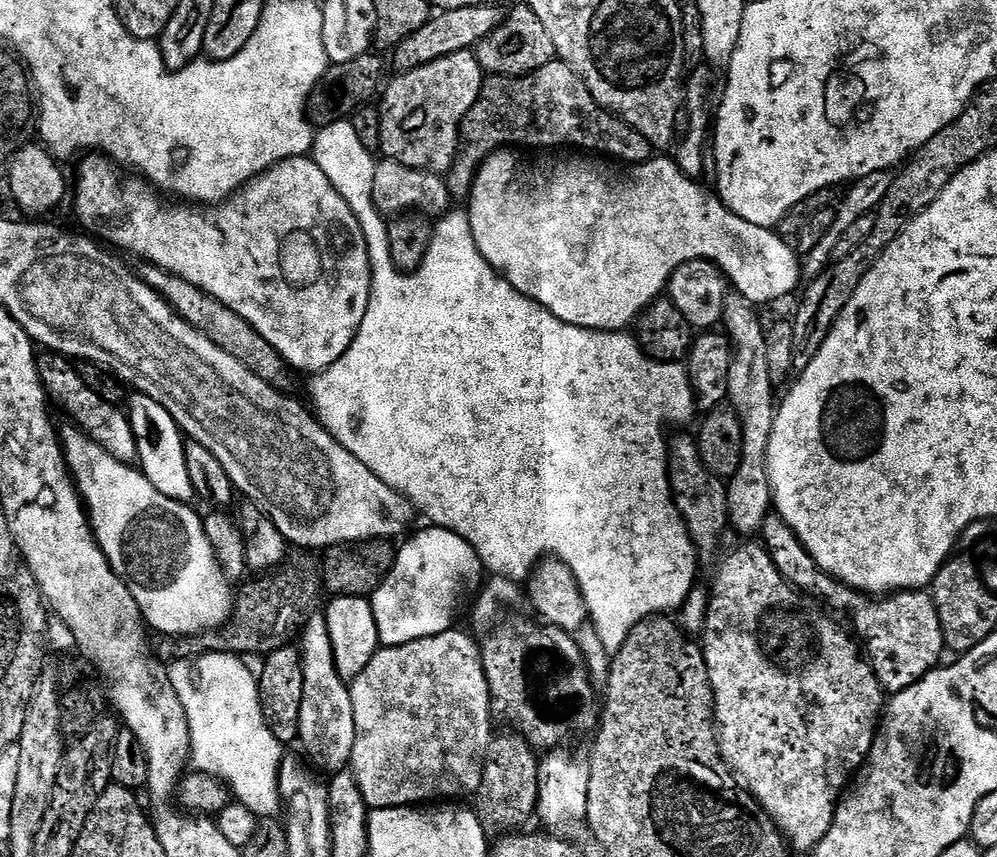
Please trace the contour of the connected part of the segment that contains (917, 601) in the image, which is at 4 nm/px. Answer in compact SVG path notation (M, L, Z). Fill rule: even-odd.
M775 514L769 515L765 520L763 536L763 547L784 580L793 586L799 585L799 580L816 580L815 599L825 609L835 613L841 621L849 620L852 623L851 631L862 641L868 664L885 693L895 694L914 686L941 663L940 655L945 655L946 652L944 630L936 604L927 591L909 590L897 592L887 598L873 598L841 584L816 565L811 554L800 545L800 539Z

